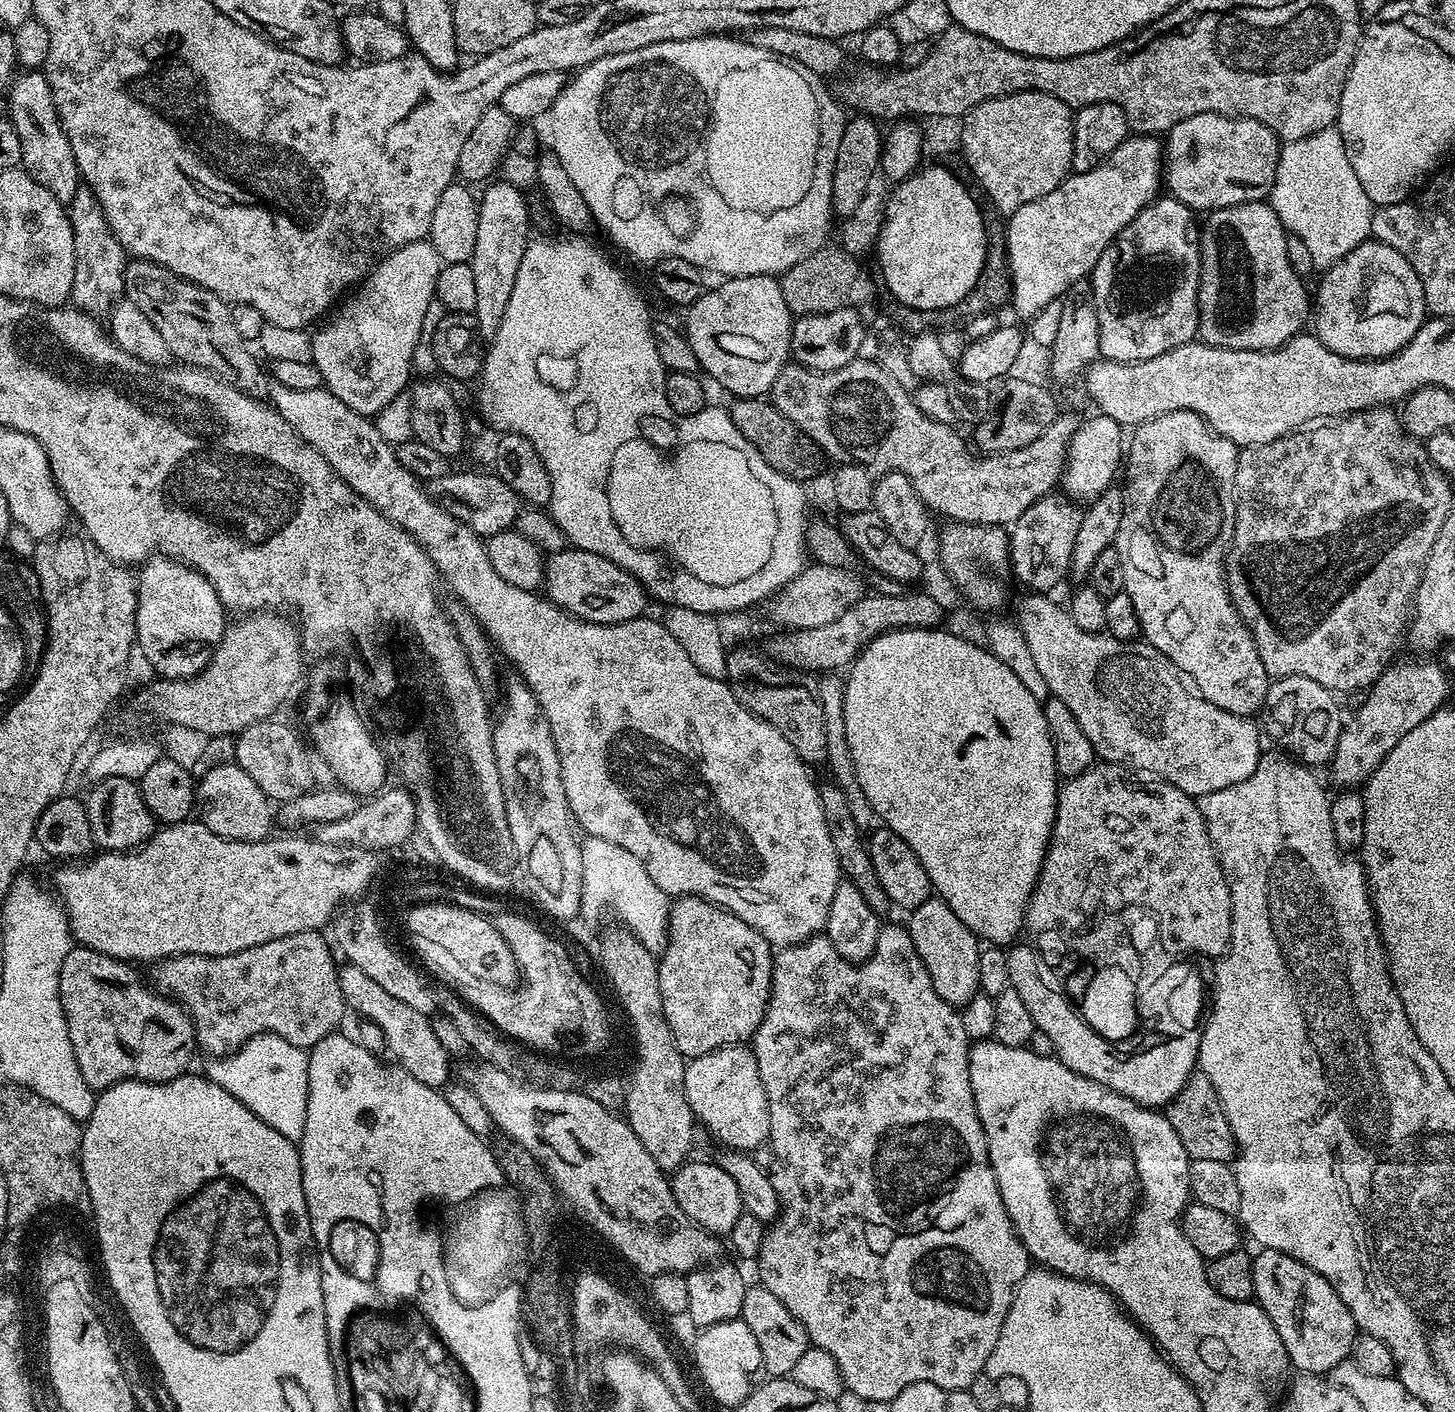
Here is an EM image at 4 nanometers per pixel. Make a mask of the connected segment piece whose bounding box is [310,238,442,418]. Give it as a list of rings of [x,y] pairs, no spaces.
[[[427,238],[396,248],[391,255],[377,263],[359,287],[315,329],[317,332],[311,333],[310,359],[318,374],[322,374],[323,387],[332,392],[334,398],[342,398],[350,410],[369,418],[375,417],[377,412],[398,399],[409,387],[408,375],[414,365],[416,345],[421,343],[423,337],[420,335],[426,332],[426,308],[434,300],[441,267],[438,250],[434,250],[432,241]]]

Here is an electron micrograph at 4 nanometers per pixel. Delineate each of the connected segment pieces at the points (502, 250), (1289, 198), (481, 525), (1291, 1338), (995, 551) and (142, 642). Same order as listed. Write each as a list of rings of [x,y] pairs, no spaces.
[[[508,180],[491,184],[487,185],[489,188],[485,190],[484,197],[481,195],[478,200],[478,242],[474,242],[474,254],[470,261],[478,301],[474,313],[476,330],[484,338],[496,336],[498,326],[502,326],[502,314],[506,314],[506,306],[510,303],[514,278],[518,278],[518,266],[522,266],[522,254],[526,254],[530,243],[527,198]]]
[[[1336,126],[1318,130],[1306,138],[1287,141],[1281,147],[1270,203],[1285,232],[1298,235],[1306,242],[1315,267],[1320,270],[1327,270],[1337,264],[1346,254],[1350,254],[1350,250],[1363,244],[1372,235],[1374,205],[1370,198],[1366,198],[1366,190],[1362,190],[1362,182],[1358,182],[1354,166],[1350,166],[1344,139]]]
[[[454,472],[437,480],[427,481],[426,487],[433,497],[439,498],[445,510],[458,518],[477,536],[487,538],[499,532],[509,531],[522,511],[522,501],[502,478],[488,472]]]
[[[1260,1248],[1257,1253],[1252,1256],[1254,1300],[1274,1322],[1278,1338],[1286,1346],[1289,1365],[1300,1374],[1331,1373],[1351,1357],[1358,1339],[1358,1329],[1346,1302],[1338,1298],[1334,1286],[1322,1274],[1310,1270],[1298,1258],[1273,1248]]]
[[[959,522],[945,523],[945,528],[939,529],[940,564],[953,580],[957,589],[973,600],[971,603],[977,609],[1000,608],[1004,604],[1004,584],[988,573],[988,568],[1000,572],[1009,567],[1008,538],[1009,533],[1000,526],[985,526],[983,524],[961,524]]]
[[[153,554],[144,561],[136,580],[136,644],[157,677],[191,680],[212,660],[226,627],[226,609],[202,573],[173,560]]]

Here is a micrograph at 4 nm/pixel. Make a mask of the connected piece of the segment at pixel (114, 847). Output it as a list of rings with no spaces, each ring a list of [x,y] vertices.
[[[106,778],[95,781],[91,785],[92,793],[86,796],[86,807],[90,818],[90,830],[96,839],[96,848],[105,852],[130,852],[139,849],[148,843],[158,831],[158,821],[152,811],[146,806],[146,802],[140,793],[139,783],[126,778]]]

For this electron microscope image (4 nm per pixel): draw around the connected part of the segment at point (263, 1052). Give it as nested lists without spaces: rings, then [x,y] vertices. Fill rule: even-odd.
[[[264,1032],[261,1036],[250,1038],[231,1056],[212,1058],[207,1062],[208,1079],[222,1086],[230,1094],[234,1094],[234,1098],[238,1098],[242,1106],[246,1106],[257,1118],[266,1122],[266,1126],[278,1130],[278,1134],[282,1134],[282,1138],[287,1140],[298,1142],[302,1138],[302,1130],[306,1130],[308,1105],[308,1052],[305,1049],[286,1042],[286,1038],[276,1036],[272,1032]]]

